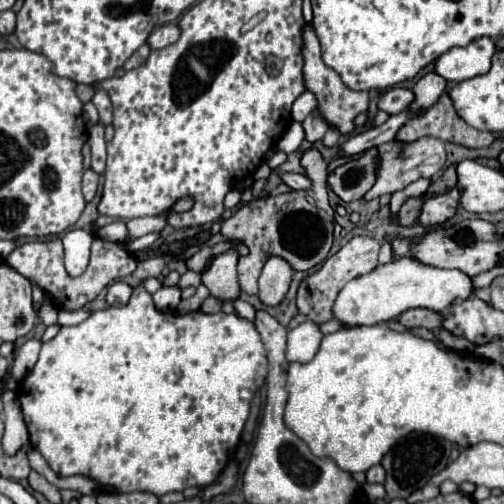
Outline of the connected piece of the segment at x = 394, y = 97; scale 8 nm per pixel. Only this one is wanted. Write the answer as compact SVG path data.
M390 88L378 102L378 108L388 114L398 114L414 102L414 92L410 88Z

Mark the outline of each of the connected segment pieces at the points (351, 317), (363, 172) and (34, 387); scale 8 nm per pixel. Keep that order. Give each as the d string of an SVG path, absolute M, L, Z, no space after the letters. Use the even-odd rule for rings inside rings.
M392 258L388 264L378 264L370 274L352 278L338 294L332 312L334 318L348 326L372 326L396 320L410 308L428 308L436 312L448 310L454 302L464 302L474 294L474 284L462 270L442 270L426 266L418 258Z
M372 148L356 158L350 158L344 166L336 168L328 176L328 184L344 202L358 200L372 188L376 164L378 152L376 148Z
M142 286L134 288L134 294L126 306L108 306L104 310L98 310L90 314L82 324L76 326L62 326L60 332L42 344L40 358L32 372L20 382L16 388L24 422L30 432L30 442L36 444L38 452L46 458L50 468L58 472L60 476L88 476L96 480L102 486L108 486L120 494L126 492L152 492L156 496L164 496L168 492L182 492L188 486L208 486L212 484L222 470L226 468L232 452L236 450L240 442L240 434L244 428L244 422L250 412L250 400L256 394L256 390L262 384L262 378L266 378L268 362L266 362L266 350L262 344L262 338L256 330L256 326L236 314L204 314L204 312L190 312L190 314L172 314L172 312L160 312L156 310L152 296L146 294Z

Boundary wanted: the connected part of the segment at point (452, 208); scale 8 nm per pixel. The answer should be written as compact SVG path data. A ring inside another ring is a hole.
M458 186L446 190L444 194L434 194L434 196L426 194L416 222L422 226L434 226L454 218L456 212L458 212Z

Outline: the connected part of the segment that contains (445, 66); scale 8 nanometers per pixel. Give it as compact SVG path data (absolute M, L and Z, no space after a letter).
M486 36L476 38L468 46L456 46L436 60L436 72L448 82L456 84L490 70L490 58L494 54L494 42Z

